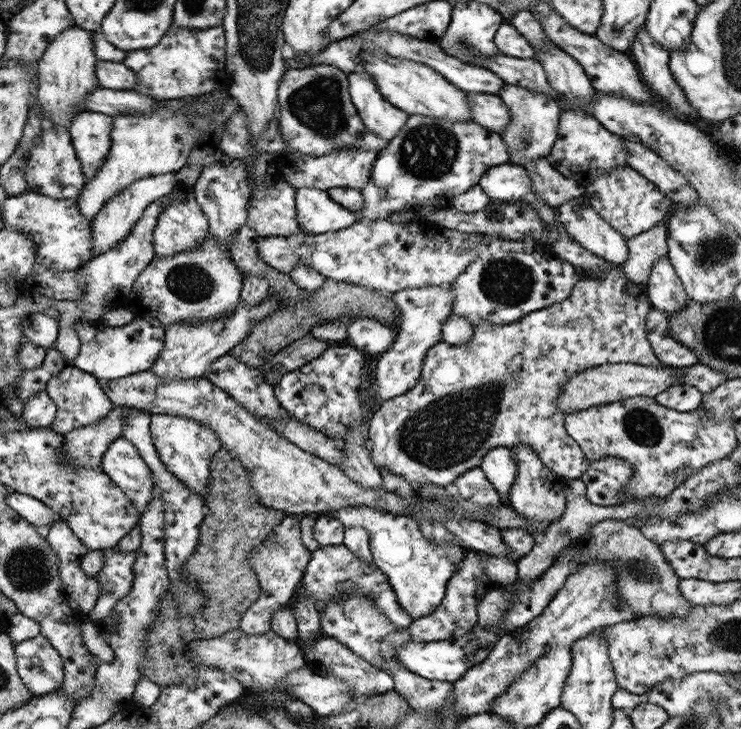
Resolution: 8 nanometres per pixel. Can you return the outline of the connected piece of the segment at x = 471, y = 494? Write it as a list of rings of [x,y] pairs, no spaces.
[[[480,467],[463,472],[453,483],[458,486],[459,495],[472,504],[489,510],[496,510],[502,504],[500,495]]]

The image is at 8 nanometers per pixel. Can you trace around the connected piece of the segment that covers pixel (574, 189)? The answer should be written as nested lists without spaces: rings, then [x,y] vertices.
[[[546,158],[530,161],[524,167],[531,180],[532,193],[540,195],[550,207],[558,208],[568,200],[585,195],[585,188],[554,170]]]

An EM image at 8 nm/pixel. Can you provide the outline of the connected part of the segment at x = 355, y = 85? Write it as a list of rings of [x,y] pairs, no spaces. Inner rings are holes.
[[[364,69],[347,73],[347,77],[351,101],[366,128],[384,140],[392,140],[406,124],[409,114],[390,104]]]

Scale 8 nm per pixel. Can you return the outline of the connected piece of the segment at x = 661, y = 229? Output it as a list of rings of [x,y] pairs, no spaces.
[[[666,220],[651,231],[643,232],[626,241],[628,260],[622,265],[626,278],[632,283],[646,286],[654,263],[668,255]]]

